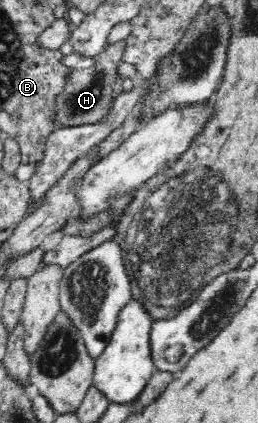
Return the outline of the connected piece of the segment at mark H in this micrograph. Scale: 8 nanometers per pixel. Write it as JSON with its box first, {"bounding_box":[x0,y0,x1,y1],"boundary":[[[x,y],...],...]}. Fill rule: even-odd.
{"bounding_box":[51,39,127,128],"boundary":[[[125,39],[107,44],[95,57],[93,67],[71,70],[65,91],[56,97],[56,112],[51,118],[55,128],[98,123],[107,116],[111,111],[113,100],[117,96],[112,88],[119,81],[117,66],[123,60],[125,48],[127,48]]]}

